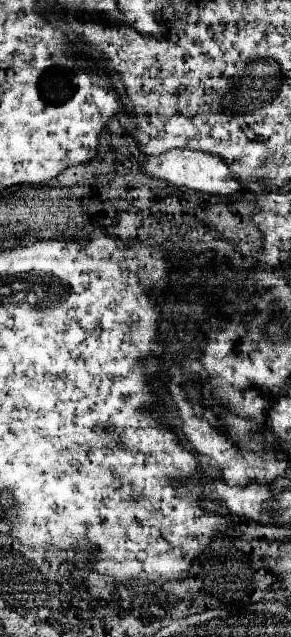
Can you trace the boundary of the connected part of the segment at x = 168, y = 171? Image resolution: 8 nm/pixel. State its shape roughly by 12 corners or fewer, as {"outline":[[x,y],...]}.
{"outline":[[191,149],[141,159],[155,179],[209,195],[241,189],[225,159]]}

